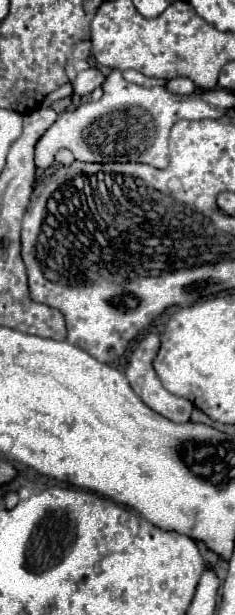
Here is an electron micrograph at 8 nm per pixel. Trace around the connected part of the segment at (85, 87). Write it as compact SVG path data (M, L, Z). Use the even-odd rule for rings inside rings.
M87 68L87 70L83 70L83 72L77 74L77 78L75 78L75 82L73 82L73 88L75 88L75 92L77 92L79 96L87 96L87 94L91 94L97 86L101 86L103 80L105 80L105 76L103 76L97 68Z

